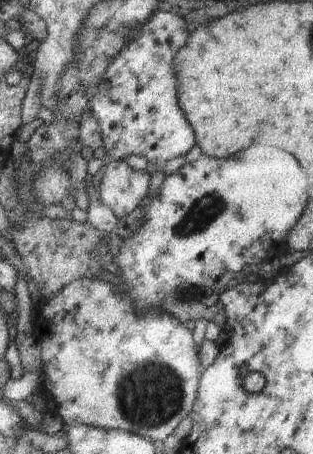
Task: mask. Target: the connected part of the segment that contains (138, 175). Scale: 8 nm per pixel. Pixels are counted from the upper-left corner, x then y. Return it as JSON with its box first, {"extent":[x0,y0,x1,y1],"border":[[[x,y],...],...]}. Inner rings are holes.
{"extent":[94,160,151,219],"border":[[[111,160],[103,169],[103,174],[94,180],[99,201],[107,205],[117,219],[139,207],[149,193],[149,183],[151,175],[147,169],[131,169],[123,160]]]}

